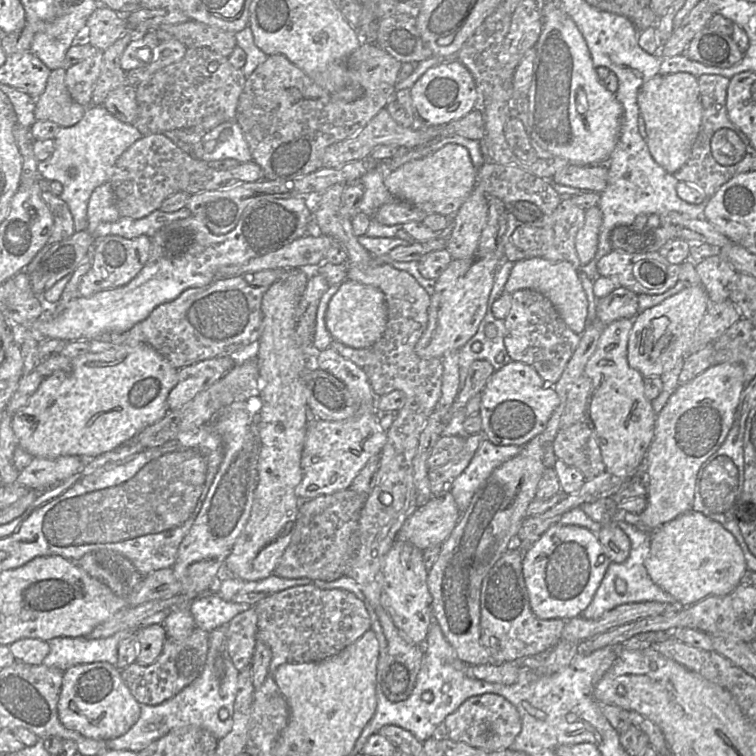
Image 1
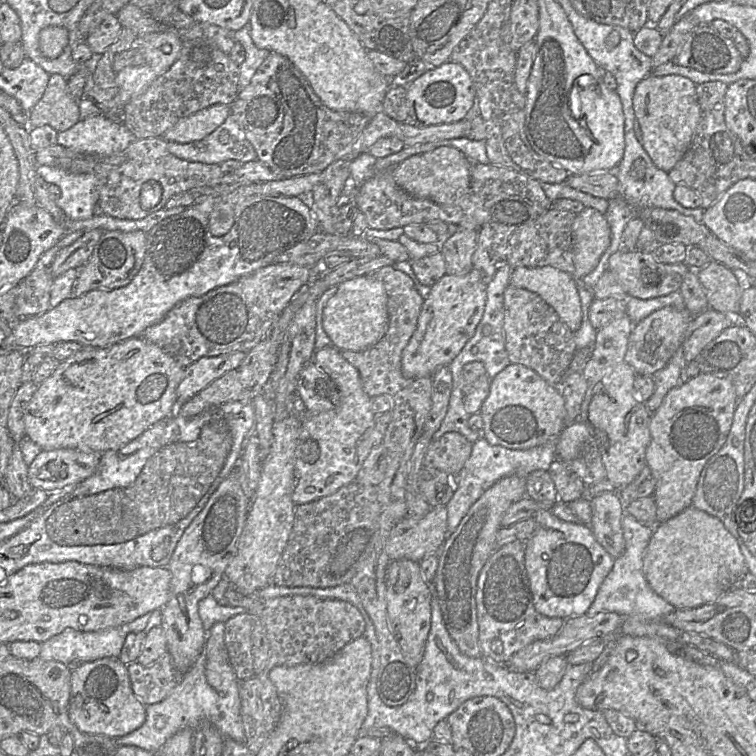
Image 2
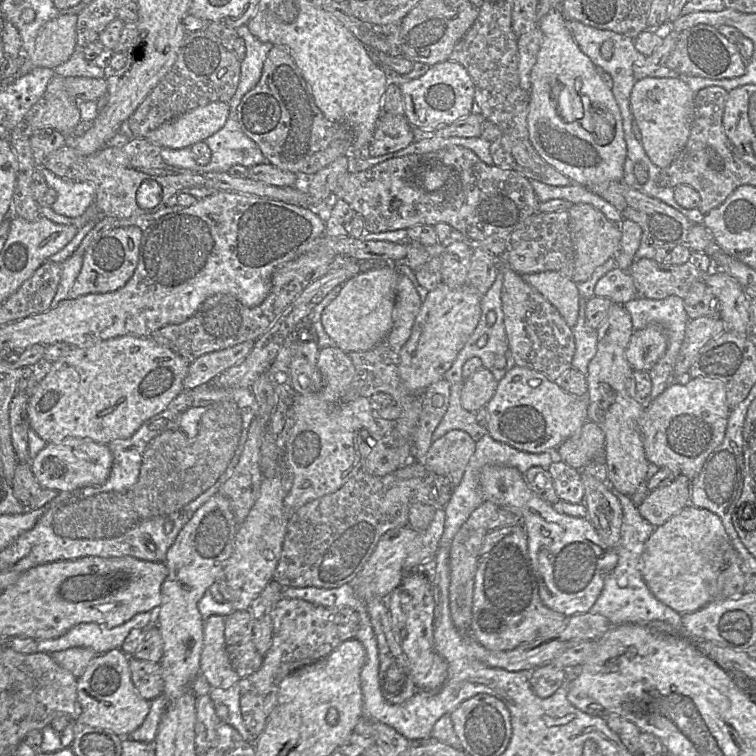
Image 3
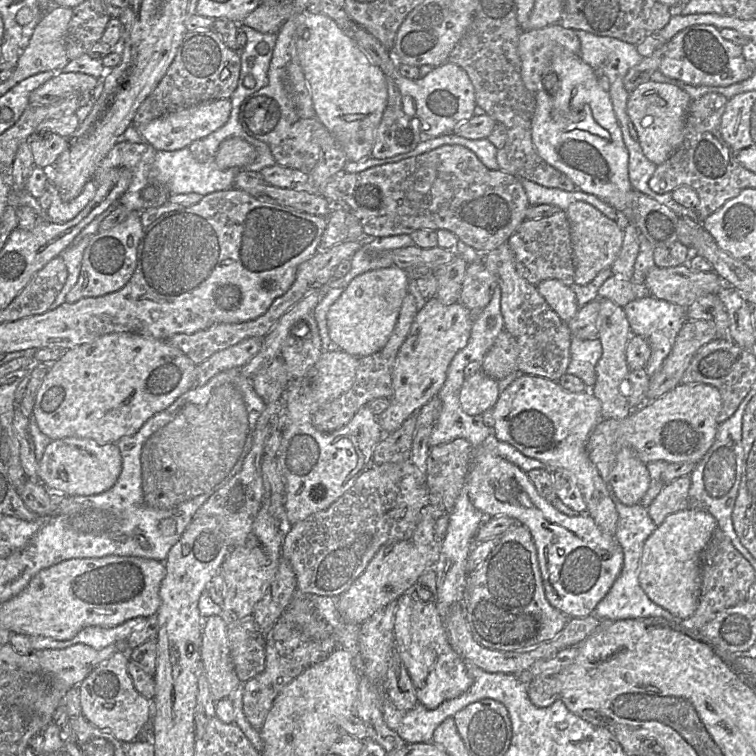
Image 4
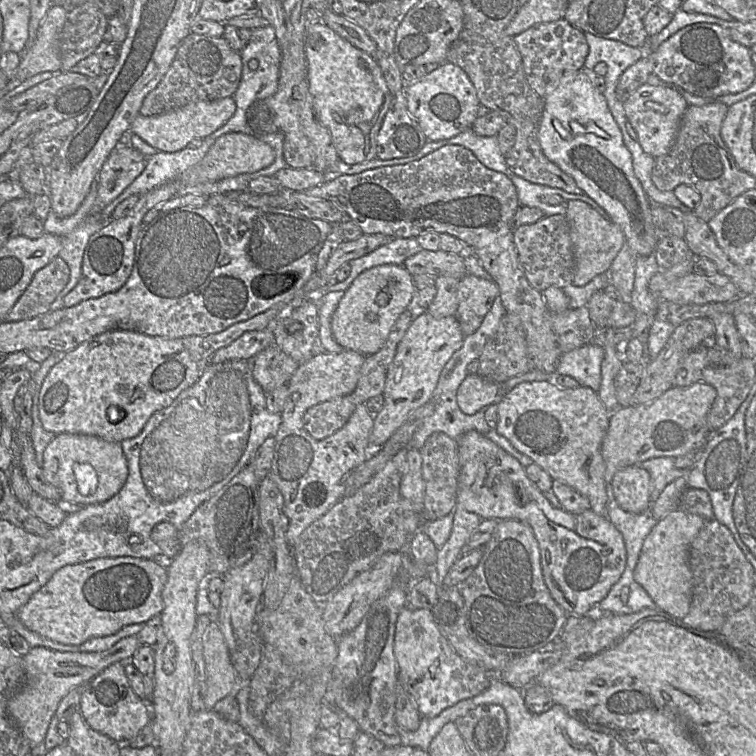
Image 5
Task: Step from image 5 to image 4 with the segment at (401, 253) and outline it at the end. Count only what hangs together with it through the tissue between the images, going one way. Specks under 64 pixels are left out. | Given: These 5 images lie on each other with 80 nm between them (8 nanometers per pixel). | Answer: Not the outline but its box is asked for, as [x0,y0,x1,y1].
[327,234,415,290]

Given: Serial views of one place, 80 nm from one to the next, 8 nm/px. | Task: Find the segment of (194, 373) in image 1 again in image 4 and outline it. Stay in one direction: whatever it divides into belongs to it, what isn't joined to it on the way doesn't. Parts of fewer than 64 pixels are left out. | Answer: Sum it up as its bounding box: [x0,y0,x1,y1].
[195,337,262,386]

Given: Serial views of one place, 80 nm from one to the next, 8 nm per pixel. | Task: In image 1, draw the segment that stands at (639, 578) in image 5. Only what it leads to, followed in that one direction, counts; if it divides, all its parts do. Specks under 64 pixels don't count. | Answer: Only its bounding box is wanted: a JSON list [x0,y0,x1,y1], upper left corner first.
[645,510,748,606]

